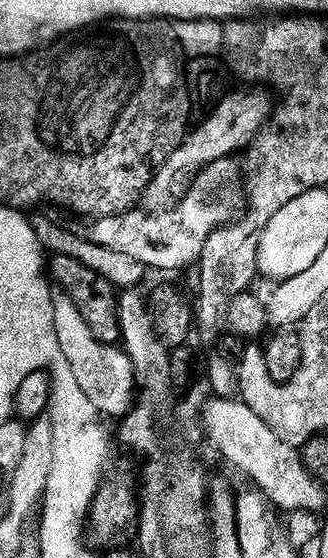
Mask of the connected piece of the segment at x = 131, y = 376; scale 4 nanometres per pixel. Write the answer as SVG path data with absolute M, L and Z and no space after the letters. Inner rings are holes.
M56 285L50 290L54 331L57 333L61 352L71 366L71 372L101 415L116 416L115 418L123 416L132 408L133 391L135 385L137 386L137 374L132 367L132 361L120 346L105 344L96 339L81 313L77 311L76 304L66 292Z

